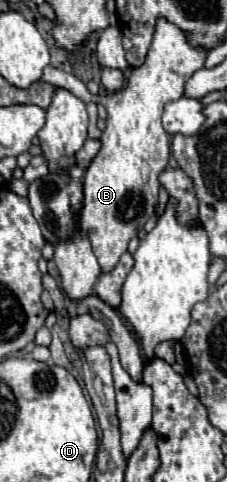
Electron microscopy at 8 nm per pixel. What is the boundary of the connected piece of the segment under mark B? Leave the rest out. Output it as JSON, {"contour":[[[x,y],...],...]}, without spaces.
{"contour":[[[159,18],[147,58],[139,68],[131,70],[127,86],[109,96],[99,96],[99,104],[107,110],[107,126],[99,138],[101,150],[85,172],[81,228],[87,232],[103,272],[109,272],[119,262],[119,256],[127,252],[129,240],[153,216],[159,192],[157,176],[167,168],[171,156],[169,136],[161,126],[163,106],[183,96],[187,78],[203,68],[207,54],[205,46],[191,44],[185,30]]]}

